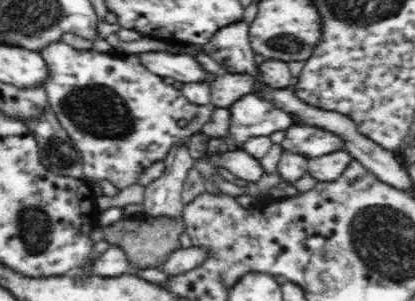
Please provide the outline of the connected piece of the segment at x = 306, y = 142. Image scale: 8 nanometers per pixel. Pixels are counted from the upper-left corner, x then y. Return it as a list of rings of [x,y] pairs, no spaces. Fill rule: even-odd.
[[[297,123],[287,128],[280,145],[282,150],[311,159],[342,150],[344,142],[332,132]]]

